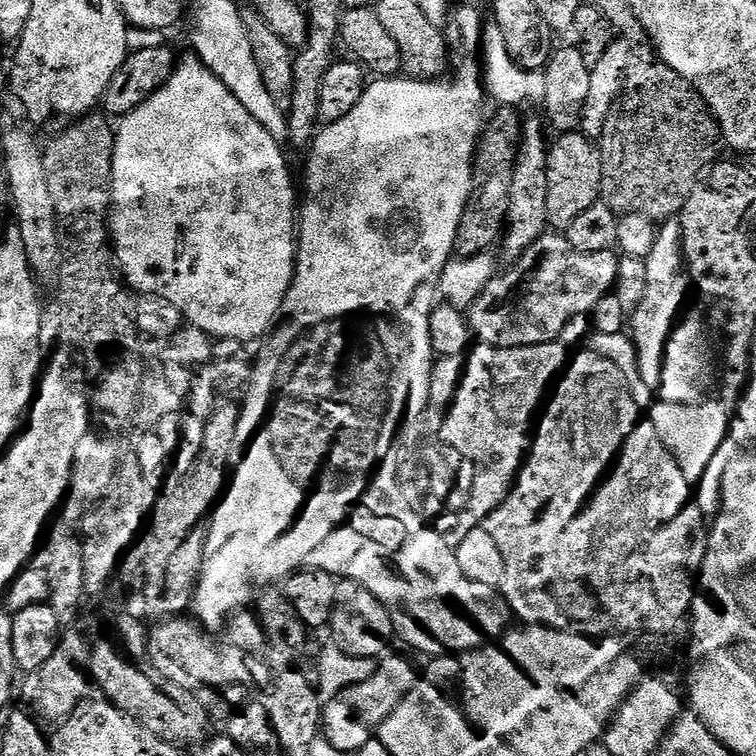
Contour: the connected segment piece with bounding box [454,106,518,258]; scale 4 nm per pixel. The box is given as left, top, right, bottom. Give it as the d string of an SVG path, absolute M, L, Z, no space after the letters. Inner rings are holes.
M500 106L492 117L483 121L480 129L480 141L476 144L476 155L472 157L474 183L468 195L468 205L458 226L456 246L457 257L476 256L479 252L488 252L491 244L501 239L502 225L508 211L508 187L512 181L512 168L516 165L518 151L518 120L516 124L515 107Z

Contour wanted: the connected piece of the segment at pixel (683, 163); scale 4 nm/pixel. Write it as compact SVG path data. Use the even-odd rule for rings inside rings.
M633 54L625 70L619 99L609 113L604 132L598 139L602 162L600 195L603 203L608 204L610 210L614 210L620 218L642 215L653 222L668 222L679 217L702 173L717 163L716 151L720 144L720 125L692 84L670 70L670 66L666 66L655 55Z

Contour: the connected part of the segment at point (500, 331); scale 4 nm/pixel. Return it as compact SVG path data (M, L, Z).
M564 234L540 236L501 276L493 275L486 290L466 309L471 335L495 348L556 342L570 318L595 313L602 297L615 289L620 261L615 251L586 254L574 250Z

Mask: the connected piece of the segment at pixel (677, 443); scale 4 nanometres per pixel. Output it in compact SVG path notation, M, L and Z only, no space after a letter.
M711 398L705 399L699 404L665 404L656 402L656 405L652 408L652 413L650 413L650 419L658 438L664 444L666 451L676 460L686 482L691 486L698 485L699 480L707 474L708 467L715 462L716 455L719 454L724 440L726 444L726 437L730 432L730 417L724 409L723 403L716 398L713 398L713 400Z

